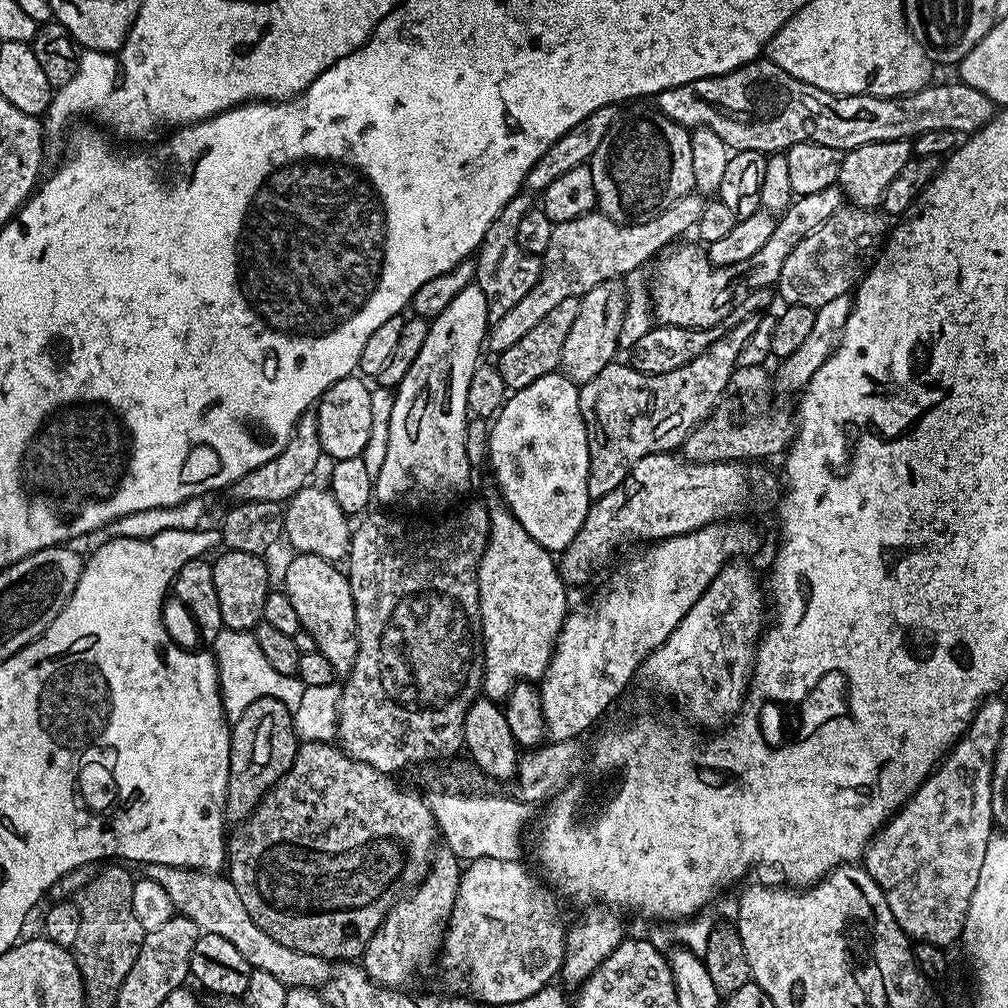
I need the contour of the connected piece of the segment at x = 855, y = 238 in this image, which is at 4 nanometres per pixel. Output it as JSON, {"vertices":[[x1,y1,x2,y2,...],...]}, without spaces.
{"vertices":[[855,206,840,208,830,214,822,226,802,238,799,246,788,255,780,271,779,295,797,296,803,307,817,310,839,294,851,293,881,251,889,232,890,220,883,211]]}

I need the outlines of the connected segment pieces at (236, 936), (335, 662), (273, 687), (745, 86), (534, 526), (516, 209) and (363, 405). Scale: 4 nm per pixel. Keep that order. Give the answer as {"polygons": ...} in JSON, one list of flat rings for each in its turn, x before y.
{"polygons":[[[150,864,146,868,146,876,166,890,179,915,190,918,190,922,197,924,201,932,219,934,221,938,227,938,242,953,242,958,246,958,252,969,274,975,288,988,315,989,329,975,329,961,314,954,302,954,298,950,290,950,290,946,274,942,274,938,270,938,266,930,258,927,254,918,246,914,246,906,242,906,242,898,238,898,238,890,234,890,227,875,202,872,199,868]],[[301,552,291,557,293,560,284,568,284,584,282,591,290,598,294,611,298,614,298,622,303,631,309,632,316,643,316,651,330,658,330,666,337,674,346,674,354,666,354,658,358,654,358,638,356,637,356,615,354,614,354,598,350,590,350,582,343,571,340,572,335,563,326,558,318,558,314,554]],[[223,628,210,642,210,651,216,657,216,669,220,675,220,697,224,703,224,715,229,721,234,722,242,718,246,706,250,702,258,702,258,698,278,698,287,708,295,709,302,702,302,694,305,690,303,682,299,676,287,676,278,674,274,666,270,666,270,661,266,659,266,654,262,654,262,649,256,641,255,631,234,630,233,628]],[[757,58,751,60,748,64,743,64,741,68,736,68,732,72,727,72,721,76,698,78,698,82,686,82,682,86,674,86,670,90,662,90,654,98,654,108,655,111,660,112,666,118,670,118,674,122,678,122,686,129,709,128,710,130,714,130,714,134,718,134,718,138,722,138,722,142,726,142,726,146,729,150,738,152,754,150,755,152,763,152,765,154,780,154,787,149,793,148,795,144,801,144,807,140,810,142,818,142,818,146,837,148,837,150,843,154,854,150,858,146,866,146,870,142,894,142,895,140,912,142,915,141,916,137,926,134,930,130,950,130,957,134,971,134,978,131,979,128,986,127,998,111,997,105,992,103,992,99,986,94,982,94,982,90,974,90,974,86,966,86,959,82,953,82,953,84,936,83,937,82,929,83,927,88,920,88,916,92,911,92,908,96,835,96,826,90,818,90,818,86,810,86,806,82,795,80,793,76,786,74,786,70,774,66,772,60]],[[549,374,538,378,530,386,515,389,504,401,504,407,500,409,498,415,491,421,488,433,487,459,492,464,492,472,496,475,496,484,500,487,500,492,504,495,504,500,508,503,508,508,512,511,511,519,520,524,534,542,538,542,547,552,559,554,574,542,578,530,582,530,582,522,586,518,590,507,590,497,588,494,588,428,584,425,584,419,580,413,580,390,573,384,567,376,563,374]],[[522,190,494,218,494,222,486,230,484,240,480,243,478,257,480,261,474,264,474,284,480,287,483,299,488,305,488,311,493,317,506,314,510,306,522,302,526,294,540,281,540,272,531,259,526,258,526,253,518,246,518,242,512,238,516,235,518,222,534,207,533,193]],[[353,374,334,382,323,392,314,408,320,451,332,462,362,456,366,446,374,440,372,423,376,420,376,408,372,405,372,392,358,377]]]}

